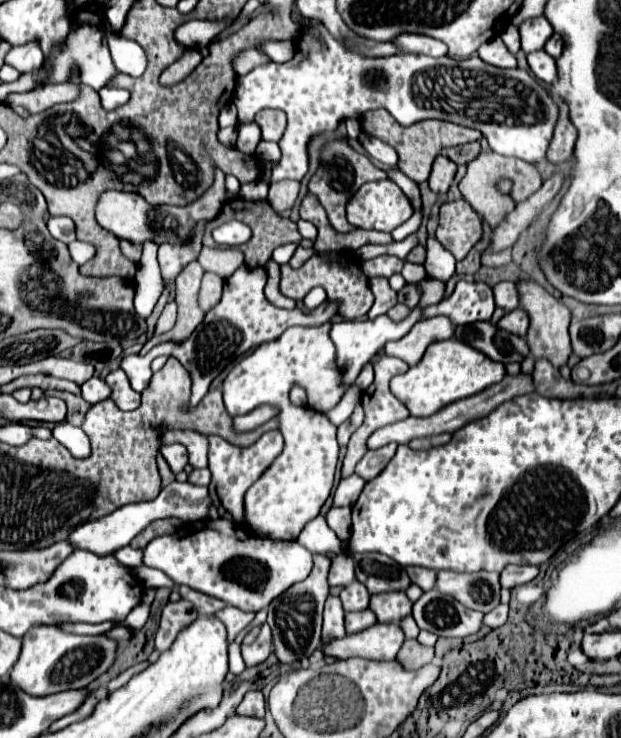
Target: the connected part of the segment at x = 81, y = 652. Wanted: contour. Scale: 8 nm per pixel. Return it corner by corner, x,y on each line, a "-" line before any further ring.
33,626
21,638
21,654
11,668
9,680
31,696
49,696
55,692
85,688
101,676
115,660
117,642
107,636
77,636
57,626

